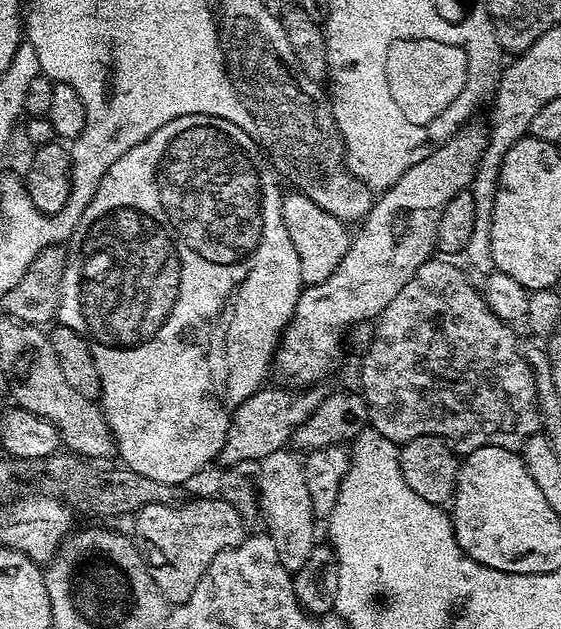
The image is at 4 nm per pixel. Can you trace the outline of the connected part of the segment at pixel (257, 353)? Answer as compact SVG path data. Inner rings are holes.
M191 112L184 116L176 116L176 120L168 120L168 124L164 124L164 128L156 128L156 132L152 132L152 136L148 136L140 144L128 148L128 152L124 152L124 156L120 156L114 161L112 168L108 168L108 172L100 180L100 188L96 188L96 196L92 196L92 204L88 204L88 208L84 208L84 216L80 216L80 220L66 246L66 267L60 284L57 321L63 326L72 328L72 332L80 335L88 344L88 348L92 348L92 356L96 360L96 368L100 372L102 413L106 415L106 423L109 424L114 437L117 457L122 457L120 462L125 469L140 472L140 476L149 476L151 480L160 480L160 484L180 486L189 483L189 478L196 477L213 458L219 457L224 440L228 436L230 415L233 414L235 408L244 404L244 400L248 400L248 396L252 396L257 390L263 389L265 382L262 381L265 380L266 373L268 375L271 373L274 353L278 351L278 342L281 340L284 328L296 308L296 300L302 295L304 289L304 283L300 276L300 256L296 256L296 248L288 237L288 228L284 228L284 216L282 215L284 190L278 187L278 182L280 183L279 175L273 165L264 157L255 135L244 132L244 128L236 128L236 124L231 124L229 120L220 120L220 116L204 116Z

